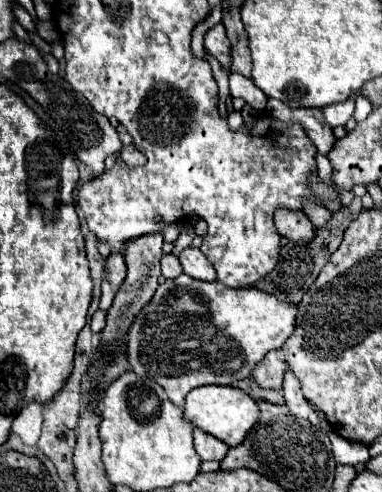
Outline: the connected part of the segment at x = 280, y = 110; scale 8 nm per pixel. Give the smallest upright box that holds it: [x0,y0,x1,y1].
[267,98,335,154]

